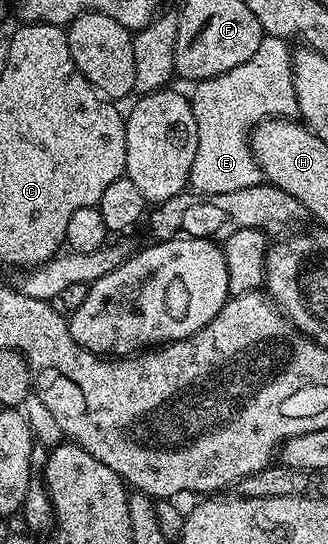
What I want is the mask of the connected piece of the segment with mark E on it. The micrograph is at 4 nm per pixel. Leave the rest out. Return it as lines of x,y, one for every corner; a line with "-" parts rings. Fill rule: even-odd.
265,36
259,43
259,48
246,63
241,63
238,67
233,67
231,71
224,72
217,77
208,77
206,80
194,84
193,93
190,94
192,103
192,114
195,116
196,131
199,133
199,146
196,147
195,161
192,163
192,175
190,177
190,186
200,194
213,196
215,194
229,194
231,191
245,190
247,187
258,185
262,182
263,174
257,167
257,162
253,158
253,150
250,146
252,129
258,122
268,119
272,116
292,116
297,110
297,97
294,95
293,70
292,70
292,52
287,47
288,42
282,37

